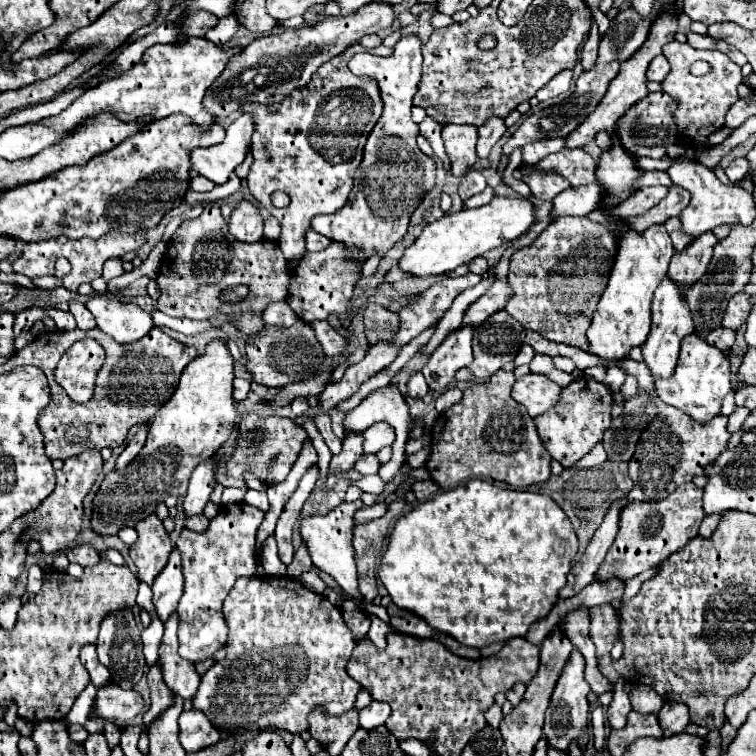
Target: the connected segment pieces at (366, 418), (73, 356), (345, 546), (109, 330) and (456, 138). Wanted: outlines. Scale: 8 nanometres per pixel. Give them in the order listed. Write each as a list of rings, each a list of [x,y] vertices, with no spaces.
[[[388,386],[388,388],[382,388],[382,390],[372,392],[358,408],[354,408],[354,410],[350,410],[350,412],[346,414],[342,426],[344,426],[344,432],[346,432],[346,436],[348,436],[348,434],[362,434],[366,428],[370,428],[370,426],[376,424],[376,422],[388,422],[388,424],[392,424],[394,430],[396,430],[396,442],[392,444],[392,448],[394,448],[392,460],[390,460],[388,464],[384,464],[384,466],[380,468],[380,472],[378,472],[386,482],[390,482],[390,480],[398,474],[398,470],[402,468],[402,462],[404,462],[404,446],[406,446],[406,440],[408,440],[408,430],[410,430],[410,426],[412,426],[412,418],[410,418],[410,414],[408,414],[408,404],[406,404],[406,400],[400,396],[400,392],[398,392],[396,388]]]
[[[84,338],[68,348],[68,352],[60,358],[54,378],[72,400],[88,402],[94,394],[96,374],[102,364],[104,348],[96,340]]]
[[[354,500],[354,502],[342,502],[338,508],[334,508],[328,514],[306,516],[300,522],[300,536],[308,548],[314,566],[326,572],[328,576],[332,576],[352,598],[362,600],[358,590],[358,574],[356,574],[354,548],[352,548],[352,516],[356,514],[358,508],[362,508],[362,502]]]
[[[92,296],[86,302],[98,328],[120,344],[132,344],[152,330],[152,316],[138,304],[124,304],[108,296]]]
[[[448,124],[442,128],[444,150],[450,158],[450,168],[454,176],[466,174],[476,162],[476,140],[478,128],[476,126],[458,126]]]

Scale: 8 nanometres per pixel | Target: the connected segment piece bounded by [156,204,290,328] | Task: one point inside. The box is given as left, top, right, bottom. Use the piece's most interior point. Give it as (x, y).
(202, 259)

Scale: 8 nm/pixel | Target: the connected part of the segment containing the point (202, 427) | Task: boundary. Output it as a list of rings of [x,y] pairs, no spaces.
[[[220,340],[210,342],[206,352],[184,368],[170,402],[156,412],[140,454],[128,466],[106,472],[92,502],[92,532],[98,536],[116,536],[122,528],[134,528],[136,522],[148,518],[166,496],[176,496],[176,488],[180,494],[186,492],[184,482],[188,482],[194,466],[224,446],[236,426],[238,412],[232,398],[232,378],[234,358]]]

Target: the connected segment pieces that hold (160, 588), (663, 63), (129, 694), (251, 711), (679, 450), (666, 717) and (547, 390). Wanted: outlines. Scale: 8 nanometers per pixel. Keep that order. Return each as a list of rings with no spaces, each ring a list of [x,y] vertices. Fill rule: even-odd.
[[[172,550],[166,568],[158,574],[158,578],[152,584],[152,592],[154,592],[156,614],[164,622],[176,610],[180,594],[184,592],[184,576],[182,576],[182,566],[180,566],[180,552]]]
[[[656,56],[656,58],[650,62],[650,66],[648,66],[646,78],[648,78],[650,82],[662,82],[662,80],[666,78],[668,70],[670,70],[668,60],[666,60],[664,56]]]
[[[114,682],[96,692],[96,708],[90,714],[92,718],[116,718],[132,720],[138,712],[144,710],[144,700],[134,690],[122,690]]]
[[[240,578],[224,602],[224,616],[230,628],[226,658],[216,662],[216,666],[202,676],[192,700],[192,708],[204,712],[216,730],[234,736],[252,730],[286,730],[300,734],[308,730],[308,714],[316,706],[332,716],[354,708],[360,684],[348,676],[346,664],[356,642],[340,610],[330,604],[326,596],[308,590],[296,578]]]
[[[656,400],[656,404],[662,406],[660,418],[644,430],[636,446],[636,454],[630,460],[630,478],[634,480],[634,488],[628,494],[630,500],[664,500],[676,486],[692,482],[694,476],[702,476],[706,466],[716,462],[730,440],[726,430],[728,418],[716,416],[708,424],[696,424],[692,418],[672,406],[666,406],[660,400]]]
[[[664,702],[662,710],[658,712],[658,720],[660,726],[664,730],[672,730],[672,732],[682,732],[688,724],[690,724],[690,714],[688,714],[688,706],[682,702]]]
[[[528,374],[514,382],[512,398],[520,402],[532,418],[536,418],[544,410],[550,410],[552,406],[556,406],[560,390],[562,388],[558,384],[550,382],[542,374]]]

